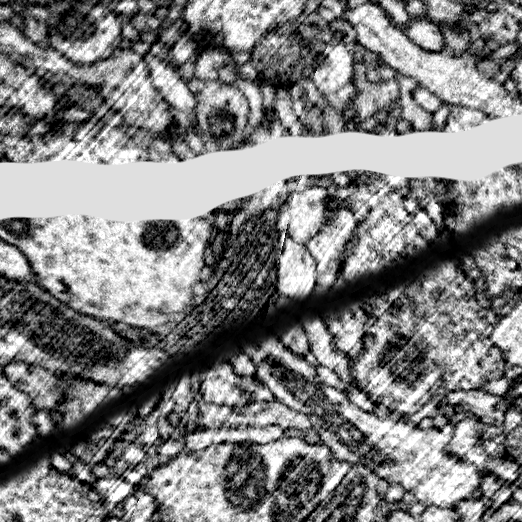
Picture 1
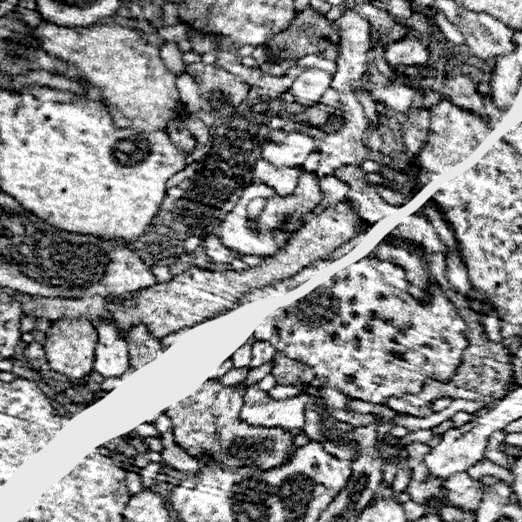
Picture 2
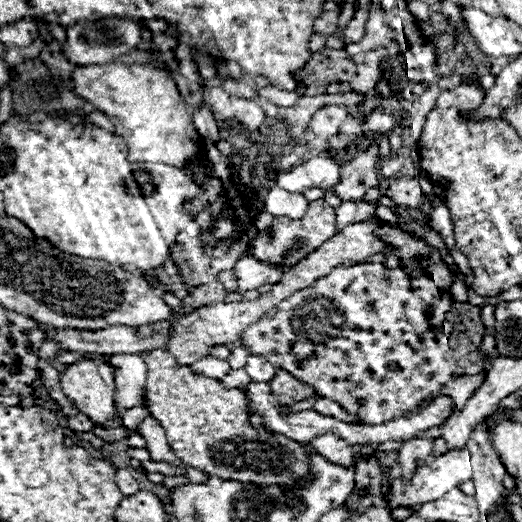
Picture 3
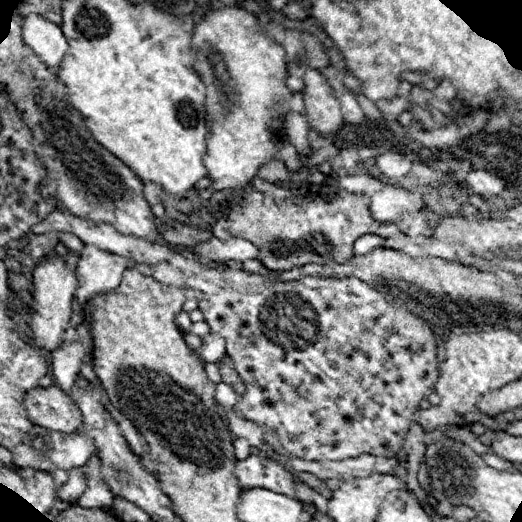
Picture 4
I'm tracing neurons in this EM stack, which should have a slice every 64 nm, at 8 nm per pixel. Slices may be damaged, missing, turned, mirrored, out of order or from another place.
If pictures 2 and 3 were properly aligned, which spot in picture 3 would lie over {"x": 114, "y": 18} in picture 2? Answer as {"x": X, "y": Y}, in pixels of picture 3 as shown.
{"x": 133, "y": 54}

